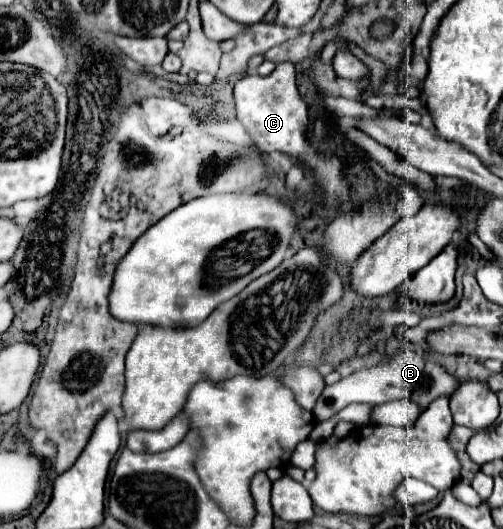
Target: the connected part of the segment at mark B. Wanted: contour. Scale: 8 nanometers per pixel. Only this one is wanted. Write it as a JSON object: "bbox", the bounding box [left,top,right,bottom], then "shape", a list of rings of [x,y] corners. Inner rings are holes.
{"bbox":[313,348,459,422],"shape":[[[405,348],[373,368],[353,372],[351,376],[341,378],[337,384],[327,386],[313,408],[313,416],[317,422],[323,422],[353,402],[377,406],[377,404],[385,404],[385,402],[393,402],[401,398],[409,398],[411,402],[419,404],[421,412],[425,412],[425,408],[437,396],[447,396],[447,398],[453,396],[453,392],[457,390],[457,384],[459,384],[457,376],[447,372],[447,368],[435,362],[429,362],[421,352],[415,352],[413,348]]]}

